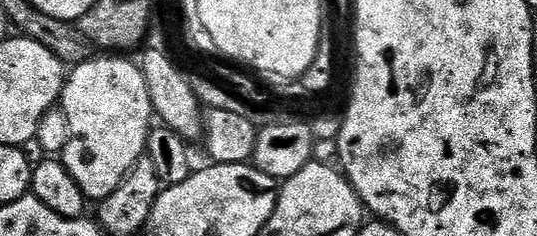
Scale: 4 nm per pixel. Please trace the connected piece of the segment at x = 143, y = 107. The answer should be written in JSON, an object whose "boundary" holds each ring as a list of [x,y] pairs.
{"boundary":[[[98,56],[74,67],[63,83],[61,107],[67,117],[67,130],[71,139],[63,150],[61,161],[63,167],[77,180],[77,188],[85,192],[89,200],[102,200],[109,197],[125,180],[125,176],[144,157],[147,149],[147,137],[153,129],[153,111],[149,88],[145,84],[145,76],[138,65],[130,62],[127,56]]]}

